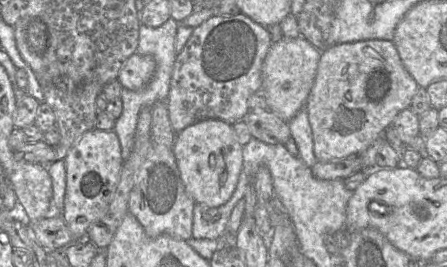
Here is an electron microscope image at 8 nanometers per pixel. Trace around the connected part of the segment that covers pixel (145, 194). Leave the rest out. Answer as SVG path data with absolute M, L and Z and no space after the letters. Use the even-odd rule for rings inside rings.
M151 148L135 178L129 196L129 213L133 214L150 238L168 235L186 241L192 238L195 202L185 191L172 149L155 152Z

